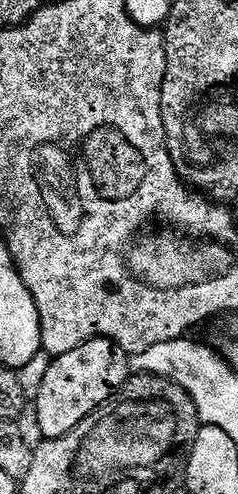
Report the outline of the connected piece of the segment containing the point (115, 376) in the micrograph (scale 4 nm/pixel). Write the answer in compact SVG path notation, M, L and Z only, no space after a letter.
M95 337L49 362L38 385L38 429L45 440L68 435L85 417L102 408L126 384L132 370L128 355L115 341Z

